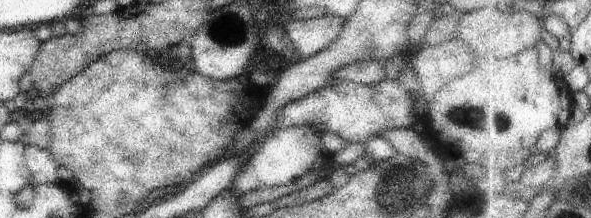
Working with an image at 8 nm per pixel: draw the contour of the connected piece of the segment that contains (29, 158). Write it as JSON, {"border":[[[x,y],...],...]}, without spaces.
{"border":[[[29,144],[24,147],[26,167],[30,170],[35,184],[56,183],[59,180],[59,165],[50,150]]]}

